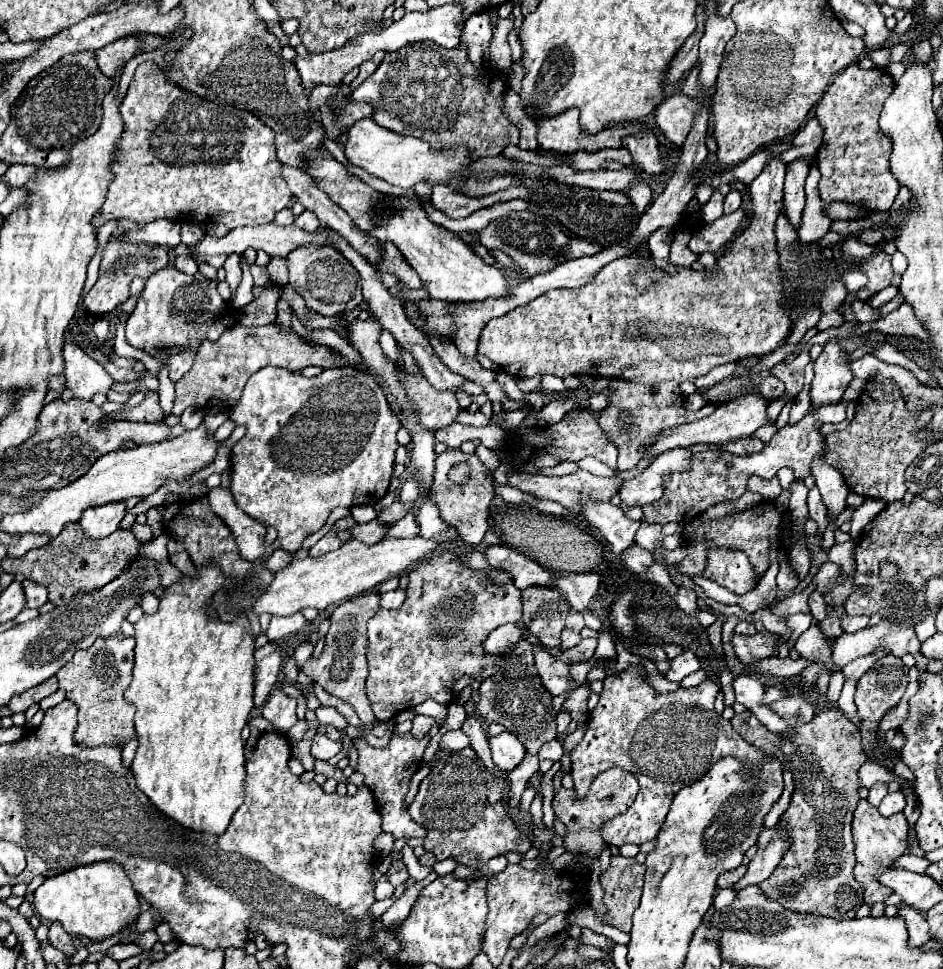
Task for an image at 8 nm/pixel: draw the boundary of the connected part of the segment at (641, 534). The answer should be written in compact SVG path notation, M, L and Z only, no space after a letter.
M640 524L638 532L636 532L636 544L640 544L642 548L646 550L654 550L654 548L660 548L662 540L662 532L660 532L660 526L658 524Z

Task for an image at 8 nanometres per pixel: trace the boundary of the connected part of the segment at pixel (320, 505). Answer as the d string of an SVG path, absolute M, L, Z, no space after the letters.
M266 366L266 368L258 370L246 382L246 388L244 388L244 394L242 394L240 402L230 410L230 418L236 424L244 424L248 428L246 430L246 436L232 448L232 454L230 454L230 464L232 464L232 484L230 484L230 492L232 492L234 500L236 500L236 504L248 516L252 516L254 520L258 520L264 526L274 526L278 530L278 540L280 540L282 548L288 550L288 552L296 552L302 546L302 540L306 536L310 536L312 532L318 532L326 524L326 520L328 520L328 516L330 516L330 512L334 508L338 508L338 506L352 508L356 504L376 504L388 492L390 476L392 476L392 468L394 468L394 452L398 448L396 432L400 430L402 424L394 416L394 412L386 406L386 396L382 392L382 388L374 382L374 378L368 376L368 374L364 374L364 372L354 370L352 366L328 368L328 370L324 370L322 374L318 374L314 378L304 378L300 374L288 372L286 368Z

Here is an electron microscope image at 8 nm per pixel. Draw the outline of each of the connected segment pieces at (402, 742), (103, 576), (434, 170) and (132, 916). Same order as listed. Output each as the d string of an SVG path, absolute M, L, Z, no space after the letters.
M404 734L404 736L392 736L388 748L378 750L378 748L370 746L364 738L354 740L354 746L358 748L358 766L356 766L356 770L366 776L364 782L376 798L378 812L382 816L382 830L392 834L396 840L400 840L400 838L426 838L426 834L428 834L422 826L416 826L416 822L410 818L410 814L404 806L410 778L420 768L422 756L424 756L424 750L426 750L428 742L430 742L430 736L424 736L422 740L416 740L410 734Z
M68 524L60 536L56 536L48 546L40 550L32 550L22 558L8 558L1 565L8 572L24 574L24 578L42 584L48 588L50 602L54 606L62 606L74 600L78 592L92 594L98 588L106 586L110 580L118 578L140 554L138 538L128 530L116 530L112 536L104 540L84 540L80 536L78 524Z
M362 118L354 122L354 126L350 126L344 154L350 164L360 166L372 176L382 178L384 182L400 188L414 188L418 182L428 182L430 186L440 184L450 186L454 192L466 192L466 180L474 174L472 152L466 144L434 150L428 142L420 138L400 136L392 130L380 128L372 118Z
M100 862L74 868L62 876L46 878L34 892L34 910L48 922L60 922L68 934L88 936L92 942L102 942L128 928L140 916L140 902L120 864Z

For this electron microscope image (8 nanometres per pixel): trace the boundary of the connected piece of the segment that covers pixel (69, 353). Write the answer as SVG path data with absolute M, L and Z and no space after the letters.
M66 344L63 357L66 364L66 388L74 392L74 398L92 400L94 394L106 394L114 384L108 372L84 350L76 348L76 344Z

